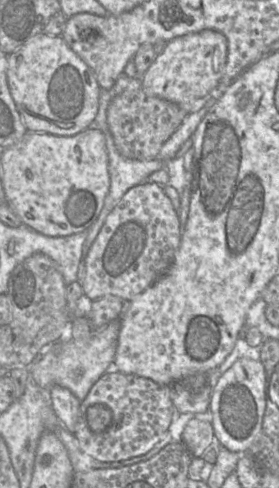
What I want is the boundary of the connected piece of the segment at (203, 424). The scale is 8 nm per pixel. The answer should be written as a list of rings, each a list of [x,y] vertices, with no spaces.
[[[210,413],[196,414],[185,426],[182,443],[193,457],[201,457],[205,450],[216,442]]]

